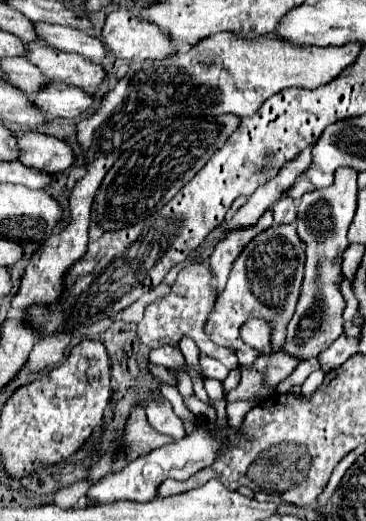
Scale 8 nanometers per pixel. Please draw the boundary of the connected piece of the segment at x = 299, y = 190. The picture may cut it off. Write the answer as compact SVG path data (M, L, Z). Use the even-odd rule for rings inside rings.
M301 177L296 180L294 186L292 186L287 192L286 196L292 197L293 199L300 198L304 193L315 190L315 187L306 179Z

